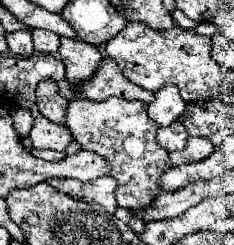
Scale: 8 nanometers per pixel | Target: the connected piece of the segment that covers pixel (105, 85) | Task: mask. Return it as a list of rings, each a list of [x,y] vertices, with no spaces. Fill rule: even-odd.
[[[104,57],[100,71],[96,71],[96,77],[86,83],[80,91],[80,99],[92,99],[92,101],[104,101],[108,97],[122,97],[122,99],[140,99],[144,103],[154,101],[154,93],[148,93],[146,89],[140,89],[138,85],[132,85],[124,73],[120,73],[120,67],[110,57]]]

